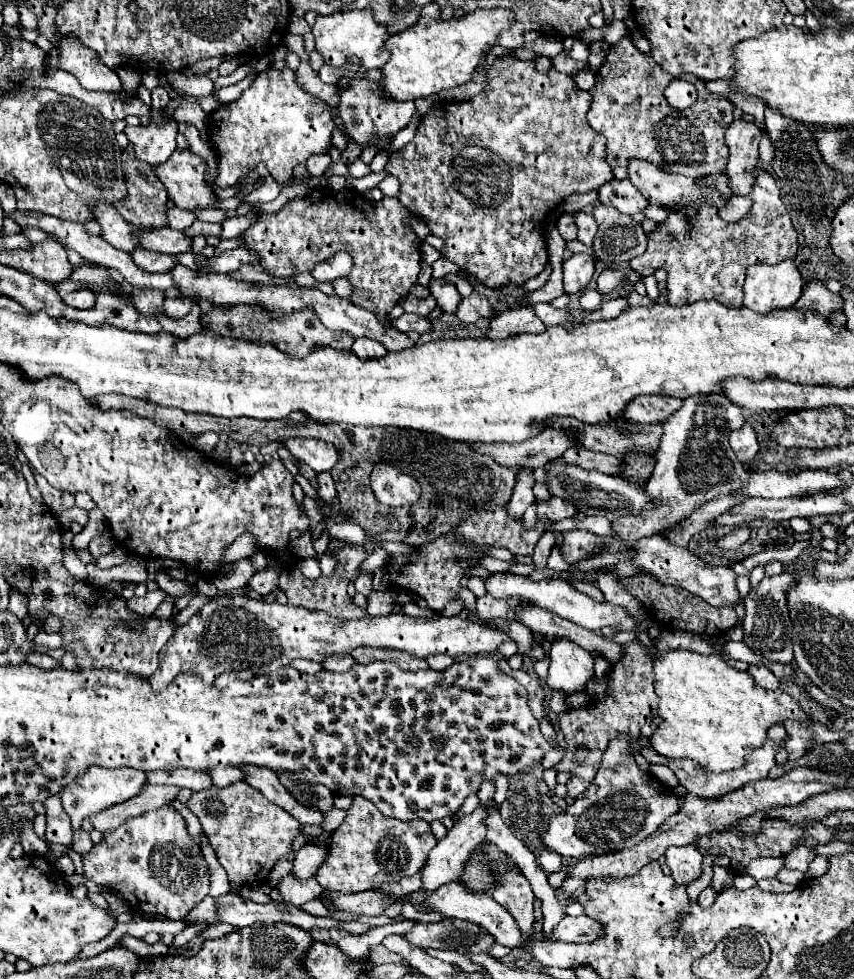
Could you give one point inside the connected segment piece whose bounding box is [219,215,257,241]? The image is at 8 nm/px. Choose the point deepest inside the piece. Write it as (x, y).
(232, 227)

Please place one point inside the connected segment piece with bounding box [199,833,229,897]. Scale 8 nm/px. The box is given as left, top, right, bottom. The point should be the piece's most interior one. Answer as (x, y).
(219, 885)

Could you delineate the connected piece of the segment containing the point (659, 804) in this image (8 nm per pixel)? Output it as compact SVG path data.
M629 737L611 739L603 753L601 767L589 785L589 789L567 807L563 815L555 817L555 825L549 825L541 841L547 849L567 859L579 859L581 855L605 855L617 853L637 845L649 833L655 833L665 819L679 809L679 797L665 787L657 777L645 773L629 753Z

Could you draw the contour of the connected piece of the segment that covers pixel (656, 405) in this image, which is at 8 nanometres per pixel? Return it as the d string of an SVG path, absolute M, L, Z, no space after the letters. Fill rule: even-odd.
M635 397L625 405L623 417L631 423L663 423L681 403L681 399L673 397Z

